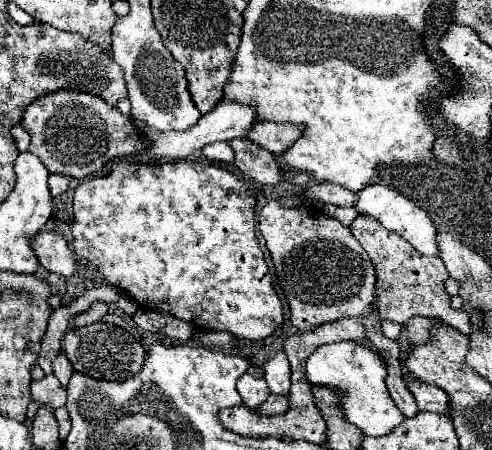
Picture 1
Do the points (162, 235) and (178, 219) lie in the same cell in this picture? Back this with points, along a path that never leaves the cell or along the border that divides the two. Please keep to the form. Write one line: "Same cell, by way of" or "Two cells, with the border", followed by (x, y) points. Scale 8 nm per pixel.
Same cell, by way of (168, 225)

